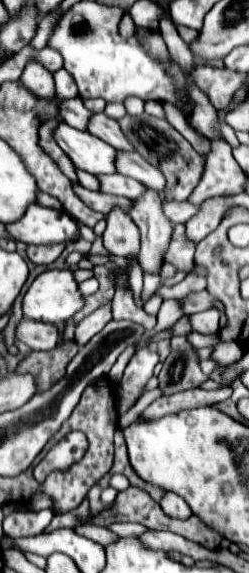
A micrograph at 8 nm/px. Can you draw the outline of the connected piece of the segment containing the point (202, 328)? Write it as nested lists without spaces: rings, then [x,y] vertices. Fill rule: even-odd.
[[[208,309],[204,313],[196,313],[190,317],[194,331],[198,333],[218,333],[218,319],[220,319],[220,309]]]

